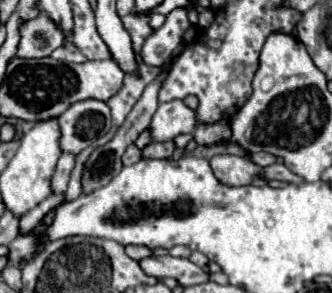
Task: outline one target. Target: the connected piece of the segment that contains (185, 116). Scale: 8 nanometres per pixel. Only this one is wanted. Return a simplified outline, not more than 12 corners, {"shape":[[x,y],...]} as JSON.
{"shape":[[182,99],[160,103],[152,141],[192,133],[196,111]]}

